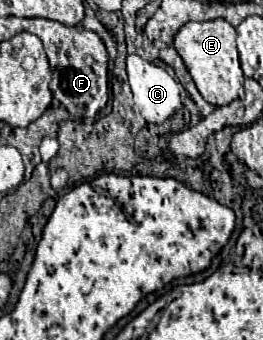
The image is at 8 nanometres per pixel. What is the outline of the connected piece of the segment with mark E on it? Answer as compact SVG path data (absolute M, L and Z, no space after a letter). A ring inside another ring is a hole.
M224 19L190 21L182 25L174 35L174 47L182 57L186 69L190 71L200 95L216 107L228 105L234 99L245 97L245 76L242 75L240 61L238 61L236 35L234 27Z

